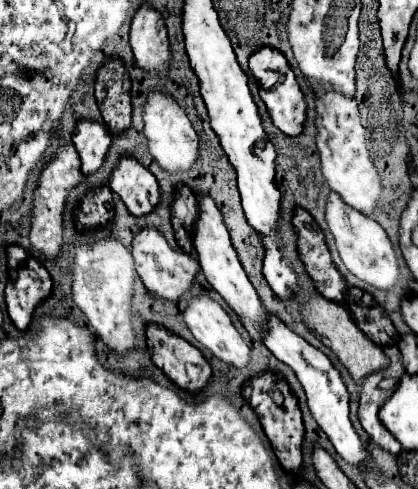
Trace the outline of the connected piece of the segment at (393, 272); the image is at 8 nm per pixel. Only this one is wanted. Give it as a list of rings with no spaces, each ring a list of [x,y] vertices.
[[[330,192],[328,196],[328,204],[326,204],[326,224],[336,240],[336,248],[340,252],[340,258],[344,262],[344,266],[362,282],[380,288],[380,290],[388,290],[396,284],[400,270],[398,270],[398,262],[396,262],[396,254],[394,248],[384,232],[384,228],[368,218],[364,212],[358,212],[356,208],[350,208],[336,192]]]

